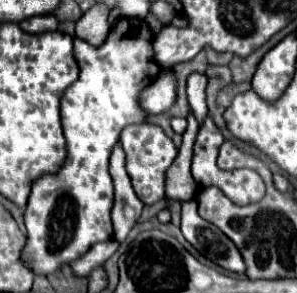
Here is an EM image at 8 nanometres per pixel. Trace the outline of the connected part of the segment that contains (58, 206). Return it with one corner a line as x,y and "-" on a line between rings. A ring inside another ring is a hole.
119,18
117,24
111,26
101,46
91,46
75,36
75,54
79,62
79,78
69,86
69,90
65,90
61,98
61,124
67,140
67,160
55,176
47,174
33,184
25,208
27,242
21,258
25,266
35,272
35,276
51,276
61,266
69,266
69,262
85,256
95,242
111,240
113,228
109,212
113,206
113,184
109,176
109,156
117,144
119,132
127,124
141,124
147,120
147,112
139,106
139,96
161,72
153,58
153,32
141,18

